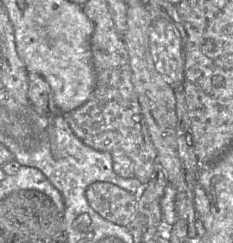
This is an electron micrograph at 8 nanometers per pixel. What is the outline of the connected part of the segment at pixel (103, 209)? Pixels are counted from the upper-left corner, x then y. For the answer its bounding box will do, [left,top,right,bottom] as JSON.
[85,182,138,226]

